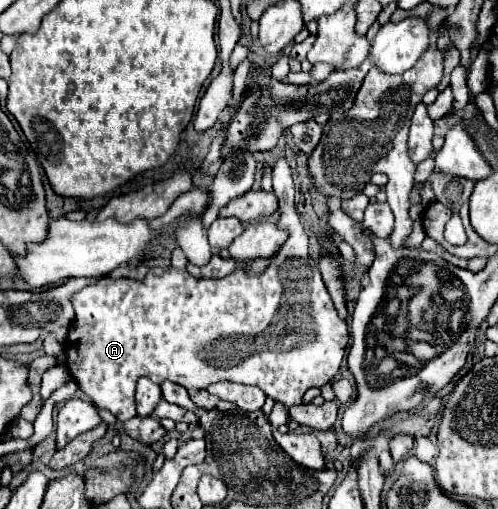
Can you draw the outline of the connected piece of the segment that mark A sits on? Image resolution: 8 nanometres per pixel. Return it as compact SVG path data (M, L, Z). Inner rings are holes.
M285 156L273 166L273 192L279 198L281 210L277 224L289 232L289 238L261 276L233 272L219 280L197 280L187 270L169 266L165 270L153 268L145 280L139 282L131 278L101 278L71 296L75 320L67 334L67 368L79 384L79 390L89 396L95 406L109 410L121 422L133 418L135 384L141 376L151 378L155 384L169 380L187 390L203 390L219 380L251 384L285 406L301 404L309 388L333 380L345 356L349 332L345 320L335 312L317 264L309 264L309 238L293 206L295 184L291 164Z

